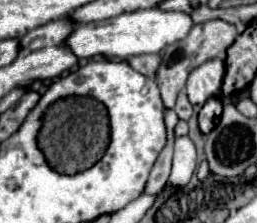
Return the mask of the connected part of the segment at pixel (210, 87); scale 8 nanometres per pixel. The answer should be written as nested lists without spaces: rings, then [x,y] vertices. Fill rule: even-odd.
[[[213,59],[211,65],[199,65],[187,79],[187,95],[193,105],[203,105],[207,99],[219,93],[223,83],[225,63],[221,59]]]

